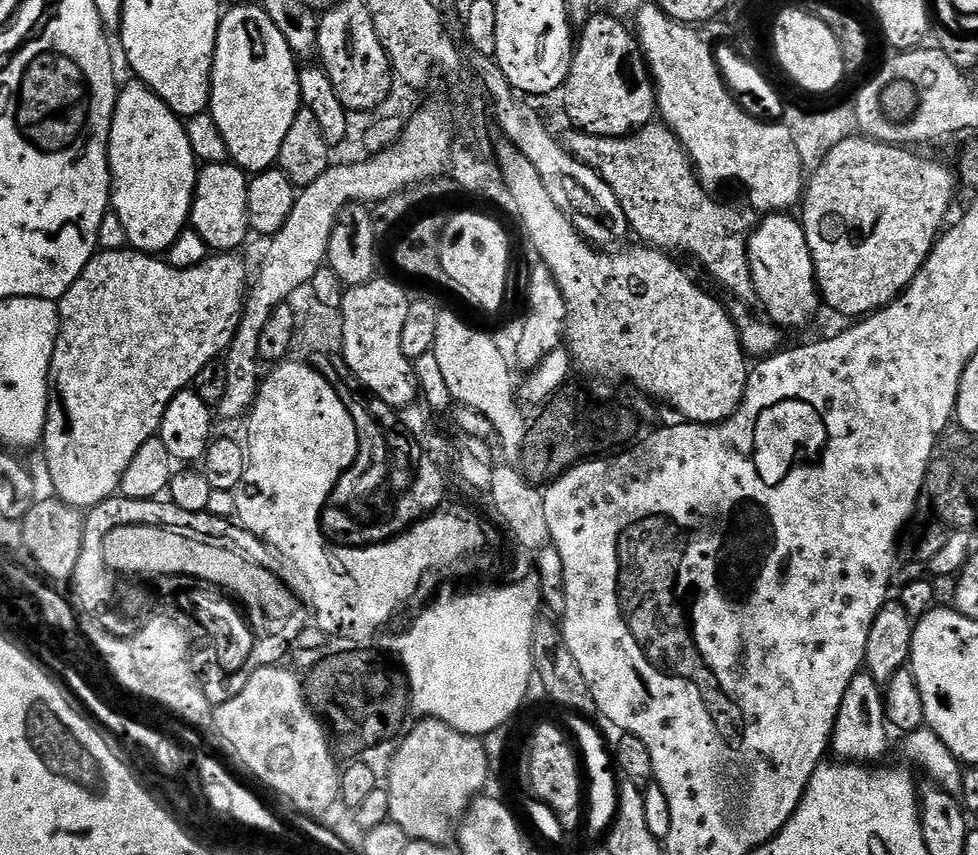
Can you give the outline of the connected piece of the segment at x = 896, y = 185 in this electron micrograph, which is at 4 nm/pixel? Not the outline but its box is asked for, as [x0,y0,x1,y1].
[802,136,958,318]

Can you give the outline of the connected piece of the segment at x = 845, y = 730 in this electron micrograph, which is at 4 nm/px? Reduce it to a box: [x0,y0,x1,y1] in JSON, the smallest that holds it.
[831,670,890,766]

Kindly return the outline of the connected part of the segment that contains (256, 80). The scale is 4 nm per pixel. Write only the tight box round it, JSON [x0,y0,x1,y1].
[208,3,301,174]

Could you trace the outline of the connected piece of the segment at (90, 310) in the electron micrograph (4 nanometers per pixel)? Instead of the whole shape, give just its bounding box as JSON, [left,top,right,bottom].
[44,247,250,510]

